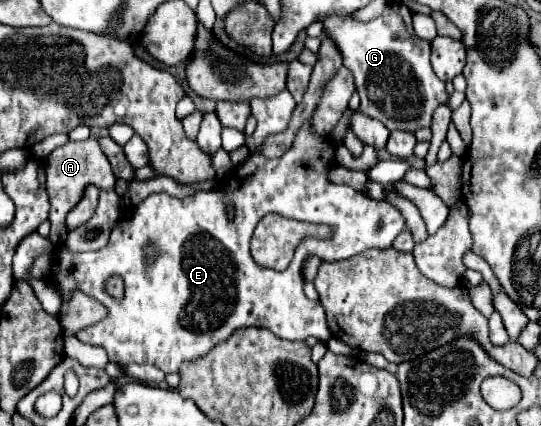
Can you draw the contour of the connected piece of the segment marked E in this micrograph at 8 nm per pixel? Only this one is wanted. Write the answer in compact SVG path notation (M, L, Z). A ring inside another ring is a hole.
M282 90L280 94L270 96L270 98L252 98L252 100L250 100L250 106L252 106L254 118L258 120L256 132L246 138L246 148L248 148L250 156L246 158L246 162L242 162L240 166L236 166L236 170L224 180L224 186L220 184L220 186L218 186L216 190L212 190L212 192L196 192L194 196L188 196L188 198L182 198L182 200L180 200L180 198L174 198L174 196L170 196L170 194L166 194L166 192L150 194L146 200L142 200L138 206L132 208L132 216L124 216L122 220L116 222L116 226L114 226L114 230L112 230L112 238L110 238L110 242L108 242L108 246L106 246L104 250L100 250L100 252L86 252L86 254L72 254L72 252L68 252L66 248L60 248L58 256L54 256L54 264L52 264L52 286L56 288L56 292L58 292L58 296L62 298L62 302L68 302L68 300L72 298L72 294L74 294L76 290L80 290L80 292L84 292L86 296L96 298L98 302L102 302L102 304L108 308L108 316L106 316L102 322L98 322L96 326L90 326L90 328L86 328L86 330L78 330L75 336L80 342L84 342L84 344L102 346L102 348L108 352L110 362L116 362L116 364L120 364L122 368L126 368L128 364L152 364L152 366L156 366L156 368L160 368L160 370L164 370L164 372L178 372L178 368L180 368L180 364L182 364L184 360L196 360L196 358L208 354L208 350L212 350L212 346L216 346L218 342L222 342L224 338L228 338L236 328L246 328L246 326L268 328L270 332L274 332L278 338L284 338L284 340L306 340L308 336L316 336L320 342L326 342L327 348L331 352L342 355L351 354L352 348L350 348L350 346L338 340L335 336L330 338L330 330L328 330L328 326L326 326L326 316L324 316L322 304L320 304L320 302L312 302L312 300L306 298L306 294L304 294L304 290L302 290L302 286L304 286L302 264L304 264L304 260L306 260L306 256L312 256L312 254L318 256L318 258L322 258L322 260L340 260L340 258L350 258L350 256L354 256L354 254L360 254L360 252L364 252L364 250L368 250L368 248L388 248L388 246L392 246L394 238L404 230L404 218L402 218L400 210L398 210L394 204L386 202L386 200L380 200L380 202L378 202L378 200L372 200L372 198L368 198L368 196L364 196L364 194L360 194L360 192L356 192L356 190L352 190L352 188L348 188L348 186L338 186L338 184L330 182L330 176L328 176L328 174L330 174L330 168L336 164L336 146L332 146L332 142L328 140L326 134L318 134L318 132L314 130L312 120L306 120L306 122L298 128L298 132L296 132L296 136L294 136L294 142L292 142L292 148L290 148L282 158L270 160L270 158L266 158L266 156L262 154L262 144L264 144L264 140L266 140L268 136L278 134L278 132L282 132L282 130L286 130L286 128L290 126L290 118L292 118L292 112L294 112L294 108L296 108L296 102L294 102L294 98L292 98L292 94L290 94L288 90ZM226 202L234 202L234 216L236 216L236 218L234 218L232 222L228 220ZM270 212L282 214L282 216L288 216L288 218L294 218L294 220L302 220L302 222L334 224L334 226L336 226L336 232L334 232L332 240L310 240L310 238L304 240L304 244L298 248L298 254L294 256L294 260L290 262L290 266L288 266L284 272L276 272L276 270L272 270L272 268L262 268L262 266L258 266L258 264L252 260L252 256L250 256L250 240L252 240L254 228L256 228L256 224L260 222L260 218L262 218L264 214L270 214ZM146 246L154 246L154 248L158 250L158 254L156 254L156 258L154 258L152 262L150 262L148 256L146 256ZM110 276L120 276L120 278L124 280L124 288L126 288L126 290L124 290L124 296L122 296L120 300L108 298L108 292L106 292L104 286L106 286L106 282L108 282Z

